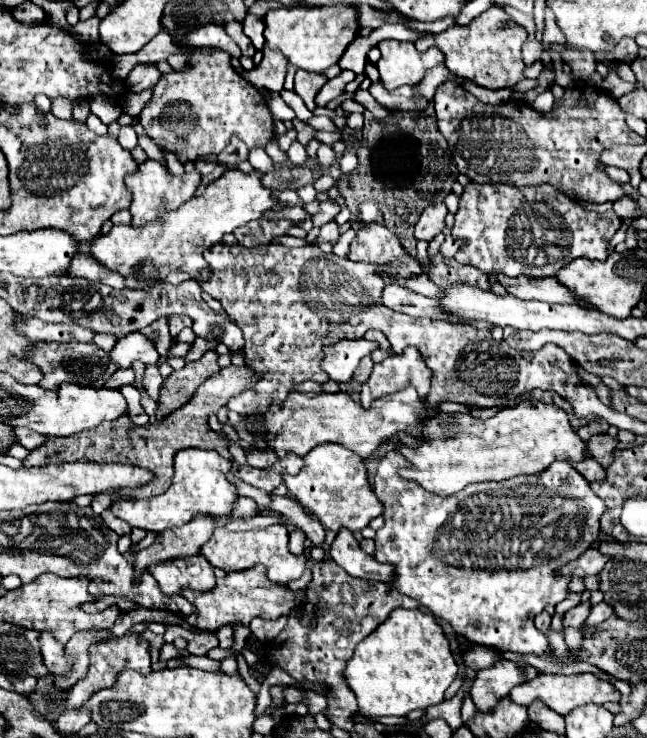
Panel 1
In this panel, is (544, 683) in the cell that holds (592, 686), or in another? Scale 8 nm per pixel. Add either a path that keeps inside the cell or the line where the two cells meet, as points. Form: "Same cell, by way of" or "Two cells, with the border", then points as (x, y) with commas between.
Same cell, by way of (568, 690)

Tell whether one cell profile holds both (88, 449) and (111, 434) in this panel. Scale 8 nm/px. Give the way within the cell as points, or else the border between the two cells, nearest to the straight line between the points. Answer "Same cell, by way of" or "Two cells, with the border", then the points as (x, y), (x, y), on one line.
Same cell, by way of (91, 451)

